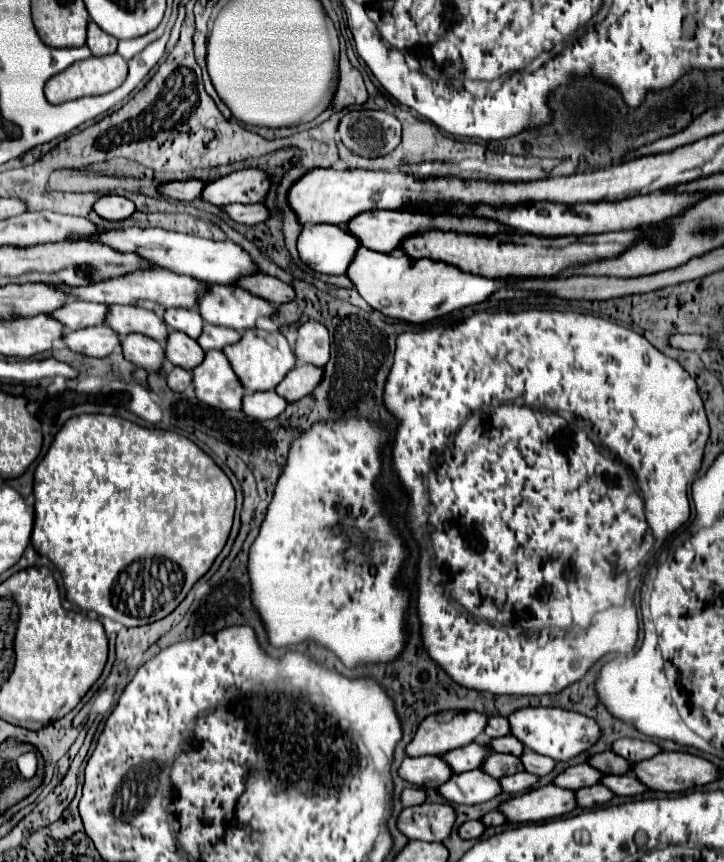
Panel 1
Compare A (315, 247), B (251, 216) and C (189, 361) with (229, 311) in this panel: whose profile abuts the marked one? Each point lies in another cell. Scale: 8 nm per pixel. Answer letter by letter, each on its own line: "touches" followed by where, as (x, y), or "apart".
A: apart
B: apart
C: apart

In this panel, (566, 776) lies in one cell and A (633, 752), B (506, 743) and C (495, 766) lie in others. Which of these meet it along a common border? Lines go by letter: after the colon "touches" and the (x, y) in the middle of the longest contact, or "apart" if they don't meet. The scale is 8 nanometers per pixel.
A: apart
B: apart
C: apart

